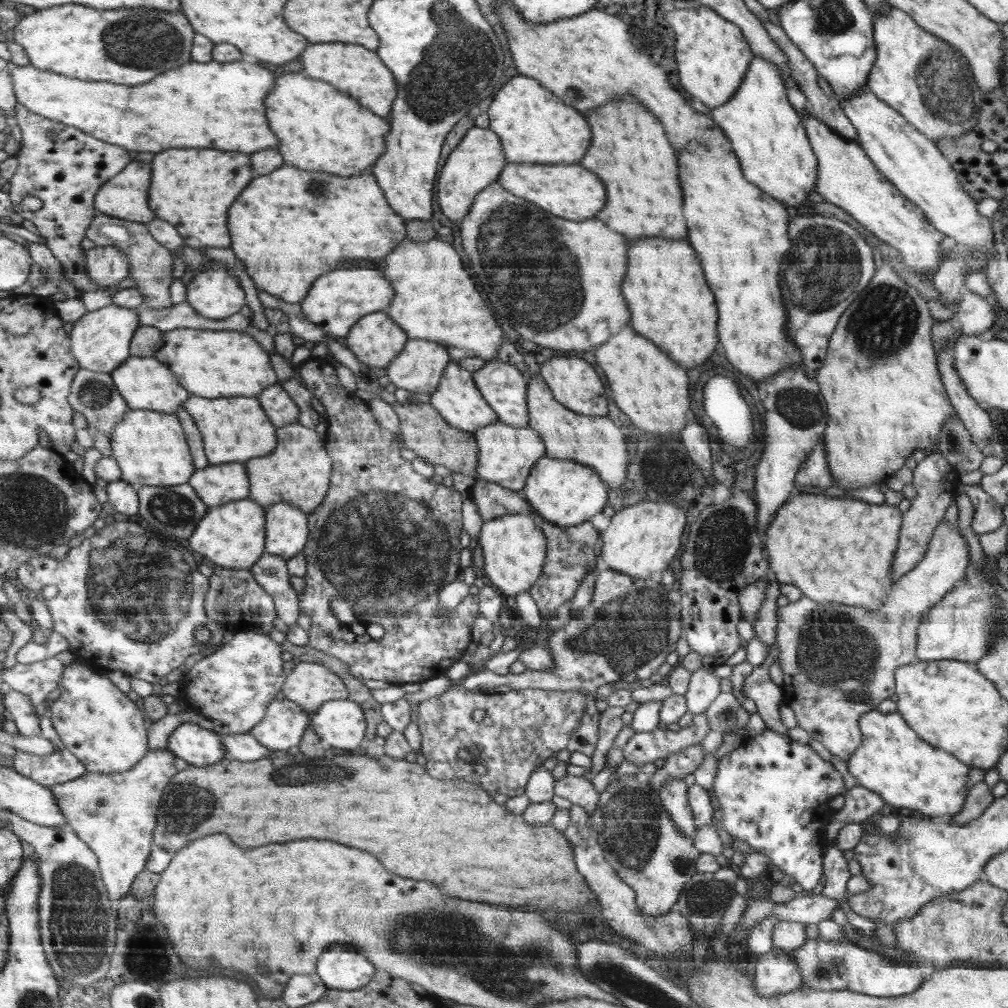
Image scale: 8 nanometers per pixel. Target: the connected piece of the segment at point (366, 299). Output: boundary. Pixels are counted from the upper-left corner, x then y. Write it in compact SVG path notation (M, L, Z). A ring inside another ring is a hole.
M352 266L338 268L326 276L320 276L314 282L314 288L310 288L306 298L301 301L300 309L301 314L326 335L343 340L360 318L376 310L386 310L392 302L392 296L392 286L388 280L384 280L382 272L366 266Z

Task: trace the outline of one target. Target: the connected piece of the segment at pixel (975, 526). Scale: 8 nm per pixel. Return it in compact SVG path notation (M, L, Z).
M959 483L957 494L964 492L974 506L972 518L972 530L978 534L986 534L998 530L1004 524L1002 503L994 501L992 495L988 495L980 485L968 485Z

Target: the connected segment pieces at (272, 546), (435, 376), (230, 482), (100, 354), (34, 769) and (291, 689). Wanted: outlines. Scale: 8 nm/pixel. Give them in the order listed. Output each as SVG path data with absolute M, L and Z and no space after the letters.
M286 501L268 505L265 508L266 532L265 532L265 553L276 554L286 560L296 556L305 549L309 542L308 514L301 508L287 503Z
M409 339L397 358L385 368L386 376L397 388L432 394L451 360L442 345L430 340Z
M221 464L198 470L189 482L210 508L246 499L249 480L246 464Z
M115 304L89 314L74 324L73 352L81 367L112 373L133 356L133 341L141 330L141 312Z
M40 715L40 726L42 726L42 737L52 740L56 744L57 752L41 756L17 750L14 757L15 769L50 788L72 782L88 774L86 766L61 740L50 715Z
M302 659L291 666L282 692L286 699L301 705L306 712L317 711L329 700L344 700L349 694L337 673L312 659Z

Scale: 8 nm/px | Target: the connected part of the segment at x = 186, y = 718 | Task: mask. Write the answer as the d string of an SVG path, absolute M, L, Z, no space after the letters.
M184 711L177 714L170 714L162 720L153 722L149 729L149 741L151 750L167 750L170 746L170 737L180 725L190 723L200 724L203 728L213 730L213 722L205 715L194 711Z

